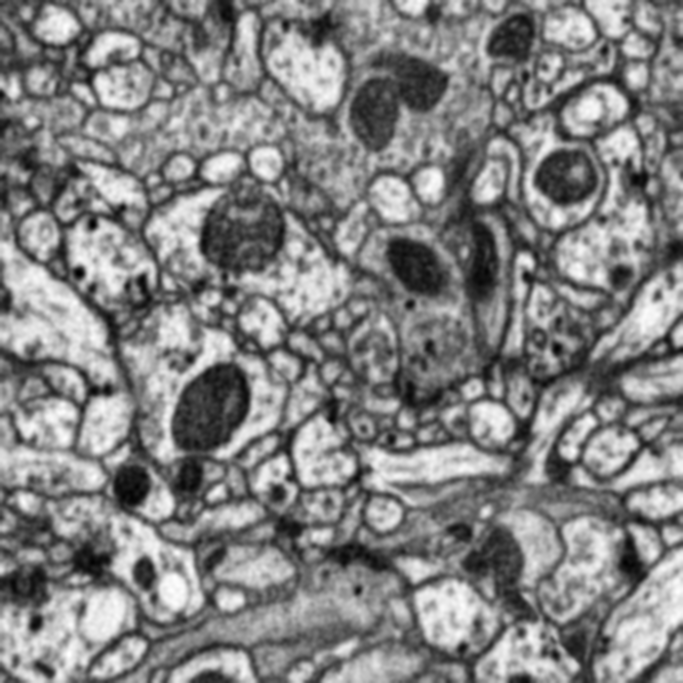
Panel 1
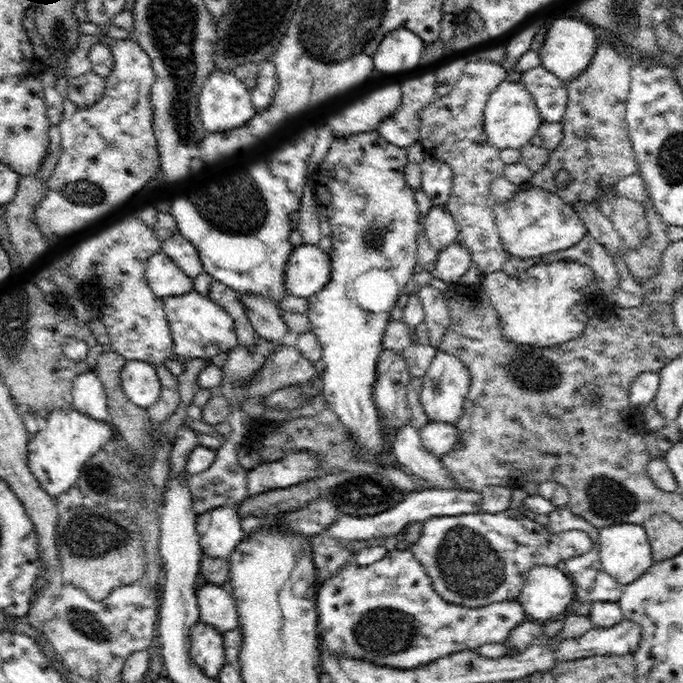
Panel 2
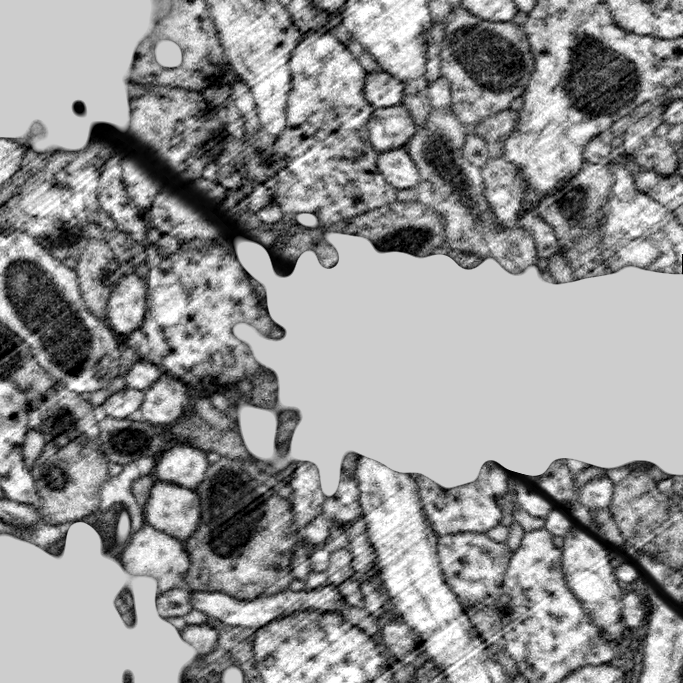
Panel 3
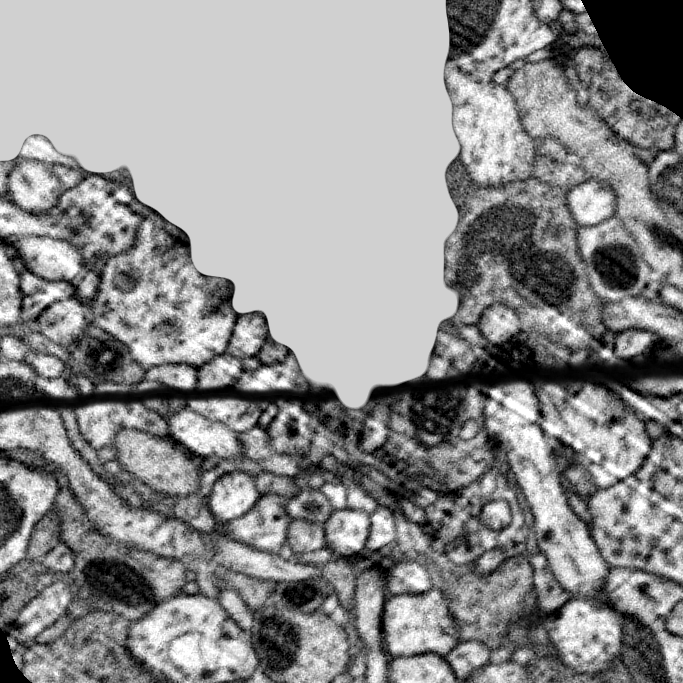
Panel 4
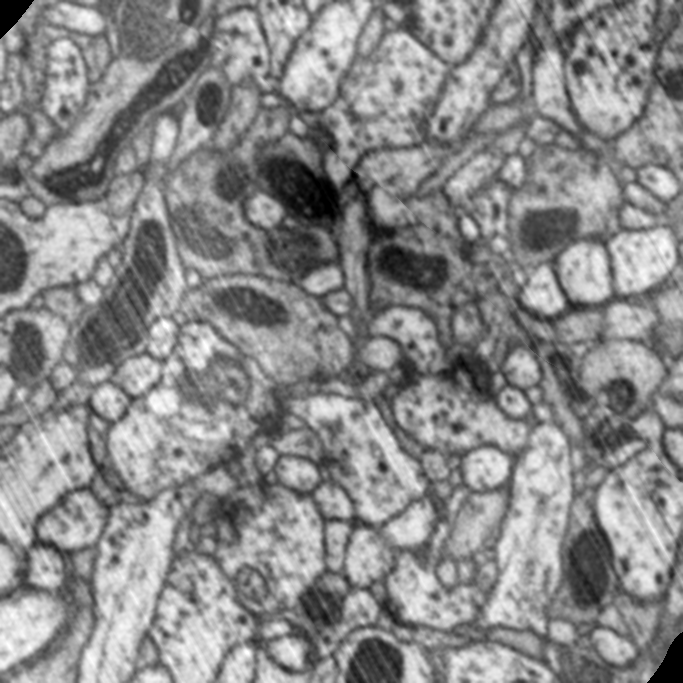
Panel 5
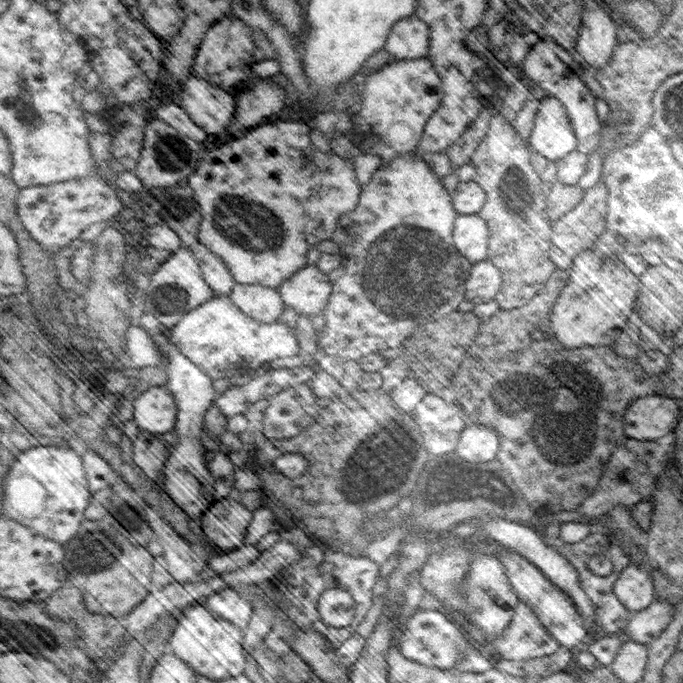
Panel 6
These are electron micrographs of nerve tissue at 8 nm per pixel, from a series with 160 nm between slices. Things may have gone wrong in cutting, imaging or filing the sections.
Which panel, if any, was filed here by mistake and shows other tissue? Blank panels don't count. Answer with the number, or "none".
none

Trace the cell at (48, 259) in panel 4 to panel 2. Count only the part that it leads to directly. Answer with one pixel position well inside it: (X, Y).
(324, 63)

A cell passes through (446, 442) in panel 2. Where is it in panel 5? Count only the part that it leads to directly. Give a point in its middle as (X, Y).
(261, 209)

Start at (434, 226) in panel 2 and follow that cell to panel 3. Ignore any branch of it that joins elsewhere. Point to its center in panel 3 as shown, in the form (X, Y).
(390, 127)

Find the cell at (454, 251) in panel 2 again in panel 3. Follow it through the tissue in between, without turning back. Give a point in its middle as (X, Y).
(396, 165)

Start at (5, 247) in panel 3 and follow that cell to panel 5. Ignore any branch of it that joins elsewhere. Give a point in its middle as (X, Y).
(528, 554)

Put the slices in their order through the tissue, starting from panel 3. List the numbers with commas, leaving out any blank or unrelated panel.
3, 5, 4, 6, 1, 2

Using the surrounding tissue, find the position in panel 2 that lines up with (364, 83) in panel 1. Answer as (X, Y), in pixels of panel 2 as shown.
(543, 351)

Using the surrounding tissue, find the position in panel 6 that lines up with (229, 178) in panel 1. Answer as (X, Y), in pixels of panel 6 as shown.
(462, 255)

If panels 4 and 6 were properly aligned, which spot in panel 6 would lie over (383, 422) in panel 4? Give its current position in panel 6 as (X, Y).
(314, 459)

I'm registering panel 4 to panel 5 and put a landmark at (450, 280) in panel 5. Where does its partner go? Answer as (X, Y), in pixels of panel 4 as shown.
(419, 459)

